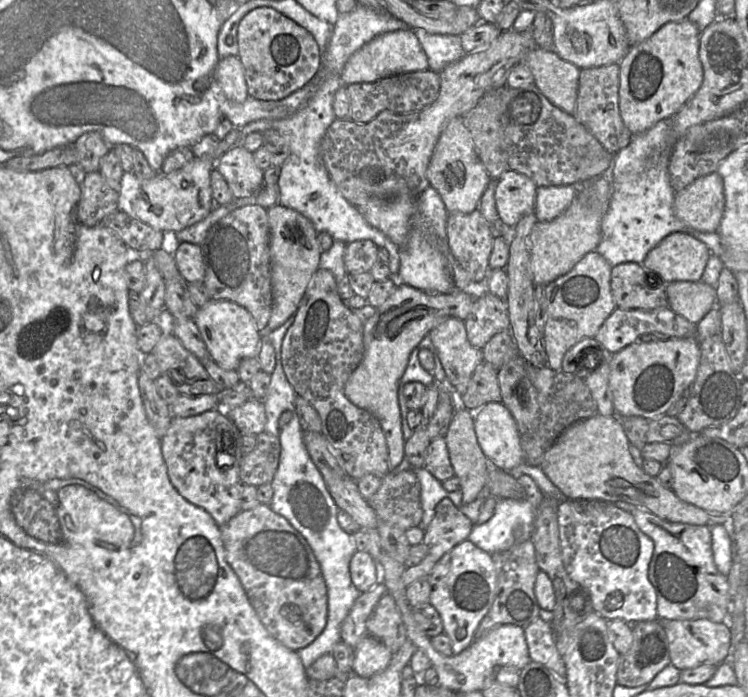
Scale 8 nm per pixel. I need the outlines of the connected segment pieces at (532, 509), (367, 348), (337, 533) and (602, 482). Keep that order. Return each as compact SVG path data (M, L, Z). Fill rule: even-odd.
M521 475L517 481L525 489L526 499L498 499L493 516L483 524L474 525L467 538L489 554L507 551L516 544L531 539L536 511L545 496L530 476Z
M403 283L375 314L363 323L363 355L344 386L344 394L355 406L371 412L385 434L390 471L405 458L405 439L401 425L398 390L409 357L421 340L448 317L465 320L475 297L471 291L456 290L451 294L429 294Z
M276 359L275 369L270 374L268 392L262 400L266 414L264 431L276 436L281 445L278 468L271 482L273 497L269 508L286 518L306 539L320 565L328 596L327 623L324 630L313 642L297 651L303 666L307 669L320 656L331 653L341 640L342 622L361 592L352 583L349 571L351 558L357 551L356 545L352 535L347 534L337 521L339 508L303 441L303 430L294 405L296 392L292 392L281 371L282 362ZM284 411L290 411L292 417L287 424L280 426L279 418Z
M596 414L588 419L579 420L569 426L546 451L540 468L545 475L562 492L566 500L602 500L628 502L635 507L653 513L659 518L672 523L693 525L728 524L729 514L710 514L692 504L682 501L672 489L660 484L656 477L650 476L639 467L629 451L630 442L618 416L602 416Z

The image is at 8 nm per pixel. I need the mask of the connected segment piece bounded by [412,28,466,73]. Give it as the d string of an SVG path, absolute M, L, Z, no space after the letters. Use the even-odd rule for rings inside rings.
M422 28L412 30L427 56L429 70L440 73L447 65L461 59L466 54L462 48L461 37L458 35L431 34Z

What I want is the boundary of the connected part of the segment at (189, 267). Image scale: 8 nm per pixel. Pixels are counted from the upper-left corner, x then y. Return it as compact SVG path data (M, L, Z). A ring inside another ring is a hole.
M180 242L173 257L180 275L187 283L202 282L205 276L205 265L199 245Z

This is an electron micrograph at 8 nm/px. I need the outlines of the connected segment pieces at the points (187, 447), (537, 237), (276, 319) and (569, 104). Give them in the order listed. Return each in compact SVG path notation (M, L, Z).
M217 407L194 416L173 416L166 434L161 438L162 455L170 482L187 501L204 509L218 526L223 526L241 511L240 498L244 485L240 479L240 461L243 456L241 436L226 409Z
M611 169L588 183L579 184L577 195L567 210L549 222L537 221L530 234L530 264L534 285L545 286L569 272L588 252L596 251L601 240L602 220L612 197Z
M280 203L268 208L267 215L270 231L272 311L267 327L261 332L264 337L294 316L310 279L319 268L322 252L317 238L318 232L304 215Z
M539 48L528 52L520 63L530 69L534 76L534 84L553 105L574 115L581 69L560 58L554 50Z

